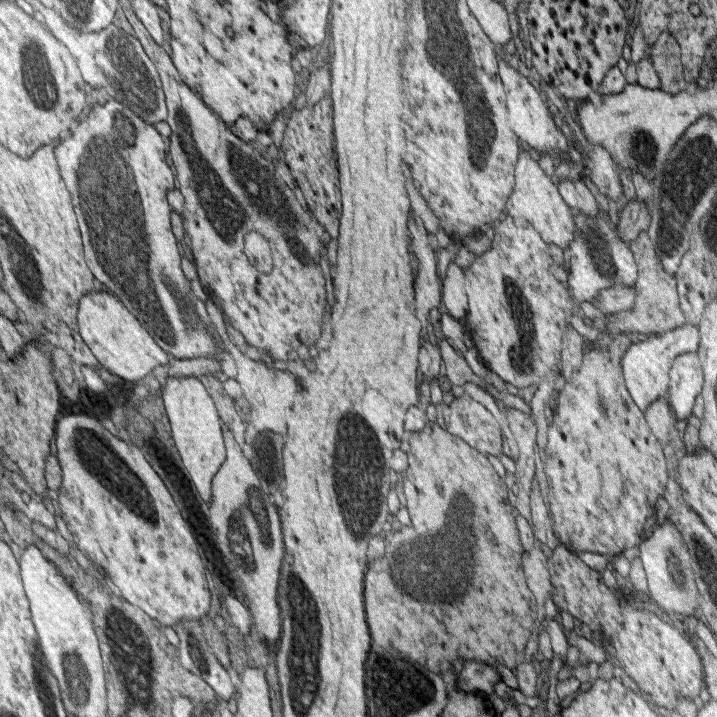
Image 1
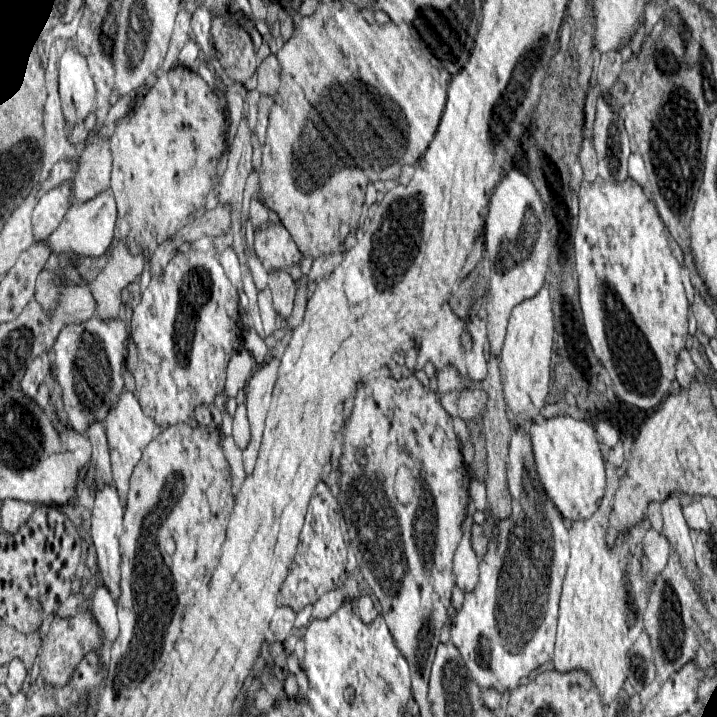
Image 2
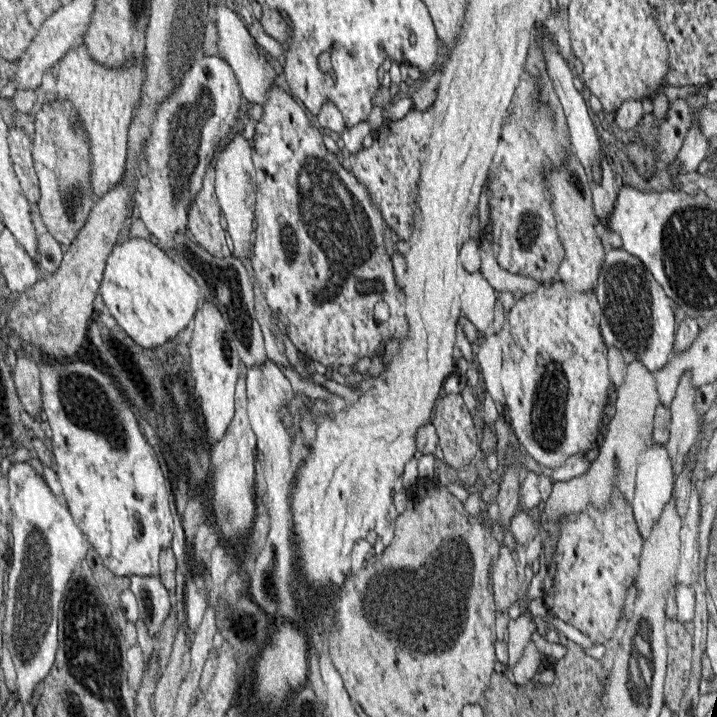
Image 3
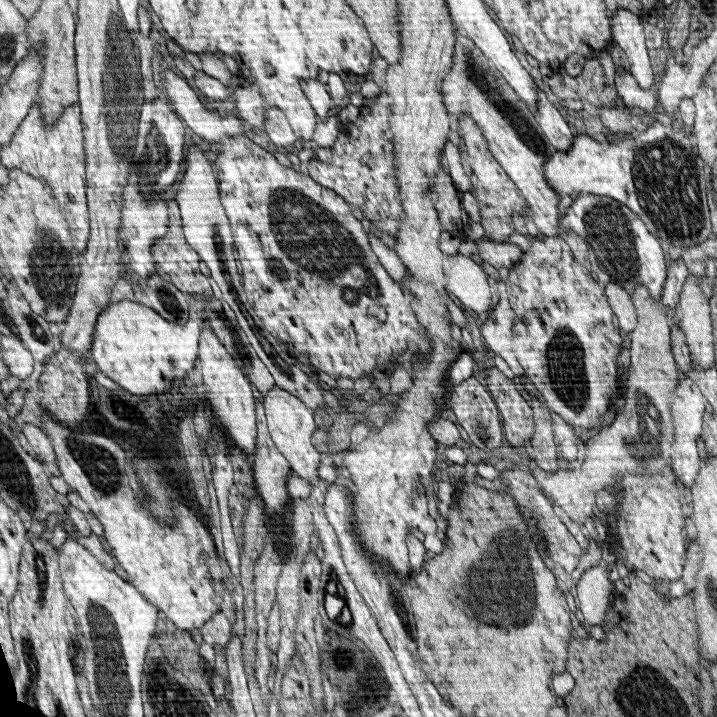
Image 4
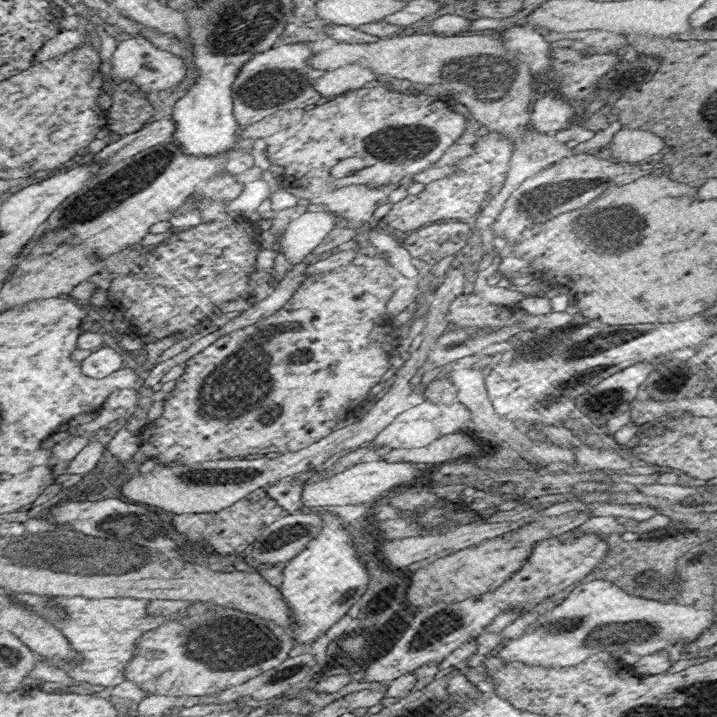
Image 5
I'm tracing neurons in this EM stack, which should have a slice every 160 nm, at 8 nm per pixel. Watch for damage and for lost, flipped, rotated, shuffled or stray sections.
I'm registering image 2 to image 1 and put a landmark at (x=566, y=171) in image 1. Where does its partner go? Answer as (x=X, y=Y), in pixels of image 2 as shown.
(x=96, y=454)

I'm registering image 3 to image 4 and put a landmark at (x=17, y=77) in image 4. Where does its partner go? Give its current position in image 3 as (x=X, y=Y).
(x=95, y=3)

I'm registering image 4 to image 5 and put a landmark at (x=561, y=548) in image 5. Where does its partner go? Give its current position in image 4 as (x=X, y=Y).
(x=195, y=582)

